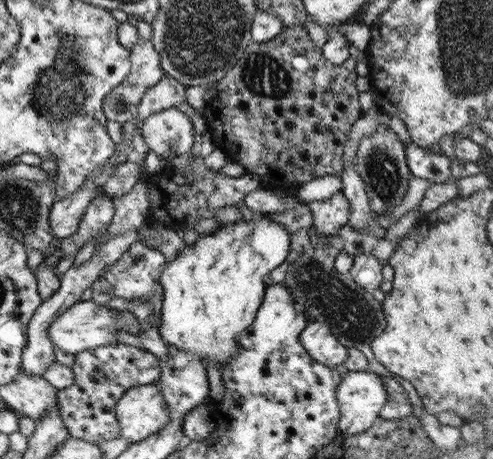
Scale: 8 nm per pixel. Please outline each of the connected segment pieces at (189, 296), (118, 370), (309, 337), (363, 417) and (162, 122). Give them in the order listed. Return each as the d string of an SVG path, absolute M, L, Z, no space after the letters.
M253 212L253 217L249 221L244 221L241 219L239 222L229 224L226 227L220 225L217 231L208 233L207 235L199 235L199 238L196 242L191 245L185 245L183 249L180 250L175 259L169 263L163 269L163 272L160 274L160 285L162 286L162 300L160 308L160 326L158 328L158 333L160 338L179 350L184 350L185 352L190 352L190 354L196 354L200 358L200 362L205 366L205 369L210 364L221 364L225 369L225 365L229 365L232 361L232 358L238 353L238 334L247 328L254 319L255 313L257 312L258 306L262 301L264 290L267 283L267 276L277 269L280 265L280 262L283 262L283 259L287 256L287 252L290 251L289 248L289 235L287 231L276 222L273 222L270 218L267 218L261 213Z
M119 342L78 352L74 358L71 368L75 382L56 392L56 406L68 436L89 443L97 443L99 440L117 442L119 425L115 419L115 404L129 388L156 383L160 370L158 358L148 351Z
M309 323L299 333L298 343L313 360L326 367L344 364L348 353L348 348L342 345L325 323Z
M349 371L337 385L338 421L336 428L345 434L369 429L387 401L379 375L370 371Z
M176 107L166 108L150 114L140 124L140 135L147 148L160 156L164 163L169 163L174 156L189 155L194 139L193 127L187 115Z

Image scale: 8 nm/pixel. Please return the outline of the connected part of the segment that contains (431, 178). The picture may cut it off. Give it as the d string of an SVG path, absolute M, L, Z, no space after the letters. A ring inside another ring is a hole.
M405 142L402 144L406 165L413 177L422 178L431 183L445 183L451 178L449 174L449 158L442 153L433 153L428 148Z

